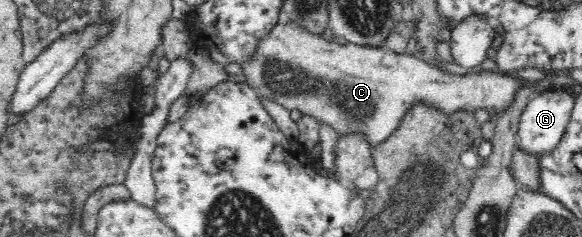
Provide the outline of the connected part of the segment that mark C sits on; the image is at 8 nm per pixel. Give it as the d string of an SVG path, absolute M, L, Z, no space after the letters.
M284 18L276 21L266 33L260 35L254 52L248 55L241 65L244 80L256 89L262 98L276 102L290 113L298 110L303 116L314 118L318 124L331 126L341 136L358 134L372 149L394 134L410 106L418 99L440 108L447 114L458 110L473 110L475 113L479 109L499 113L510 106L513 92L526 82L501 72L494 74L486 70L470 72L466 77L442 73L418 56L396 54L388 49L359 46L350 42L338 44L331 40L328 33L310 31L298 22Z

